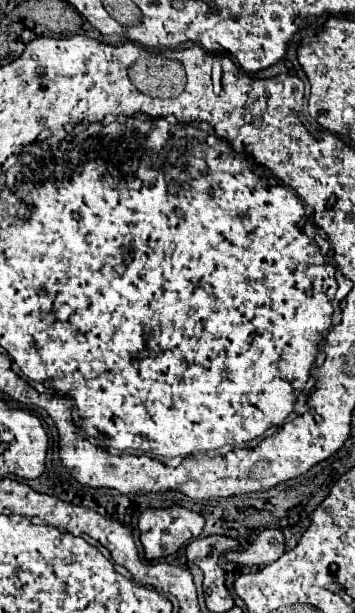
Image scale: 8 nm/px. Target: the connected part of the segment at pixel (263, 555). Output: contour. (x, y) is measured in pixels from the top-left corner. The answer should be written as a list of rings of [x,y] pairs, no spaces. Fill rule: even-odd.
[[[264,529],[260,531],[252,545],[240,551],[230,551],[226,555],[226,563],[236,567],[258,567],[274,563],[284,553],[284,535],[278,529]]]

